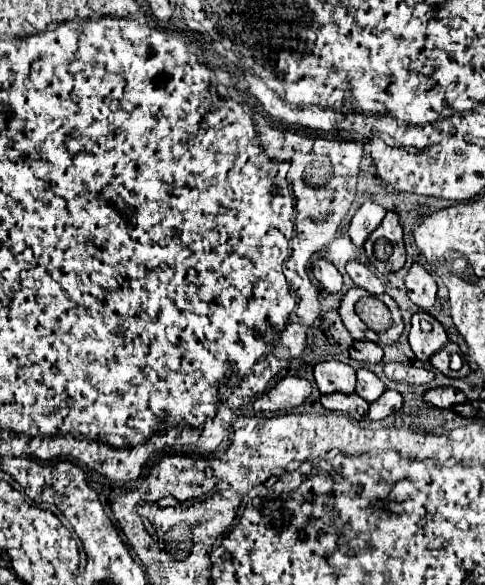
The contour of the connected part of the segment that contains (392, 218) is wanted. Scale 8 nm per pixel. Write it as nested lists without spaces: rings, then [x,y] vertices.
[[[388,211],[384,221],[378,225],[378,229],[372,233],[374,237],[384,237],[388,239],[392,245],[402,241],[402,225],[398,221],[398,215],[394,211]]]

